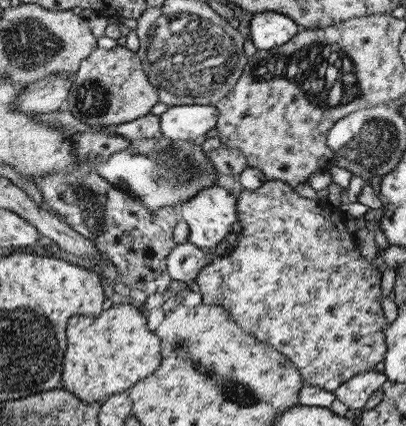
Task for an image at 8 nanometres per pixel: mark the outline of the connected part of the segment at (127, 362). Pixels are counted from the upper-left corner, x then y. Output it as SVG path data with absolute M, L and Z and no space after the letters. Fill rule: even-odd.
M115 299L108 309L94 318L74 315L66 326L66 342L68 346L63 354L63 369L61 372L62 388L71 392L76 398L84 402L96 402L99 399L115 395L120 390L126 390L146 375L152 374L159 365L161 356L159 338L146 327L145 311L138 311L136 307Z

